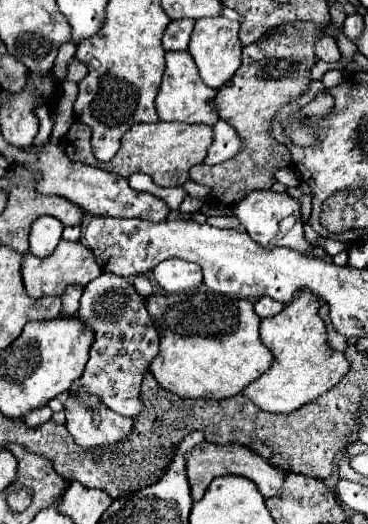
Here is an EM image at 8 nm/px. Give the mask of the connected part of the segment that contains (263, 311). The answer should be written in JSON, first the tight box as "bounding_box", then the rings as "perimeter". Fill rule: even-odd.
{"bounding_box":[255,297,285,319],"perimeter":[[[261,297],[261,299],[255,303],[255,313],[257,313],[261,319],[265,319],[265,317],[277,315],[283,307],[285,307],[285,303],[279,303],[279,301],[271,299],[271,297]]]}

